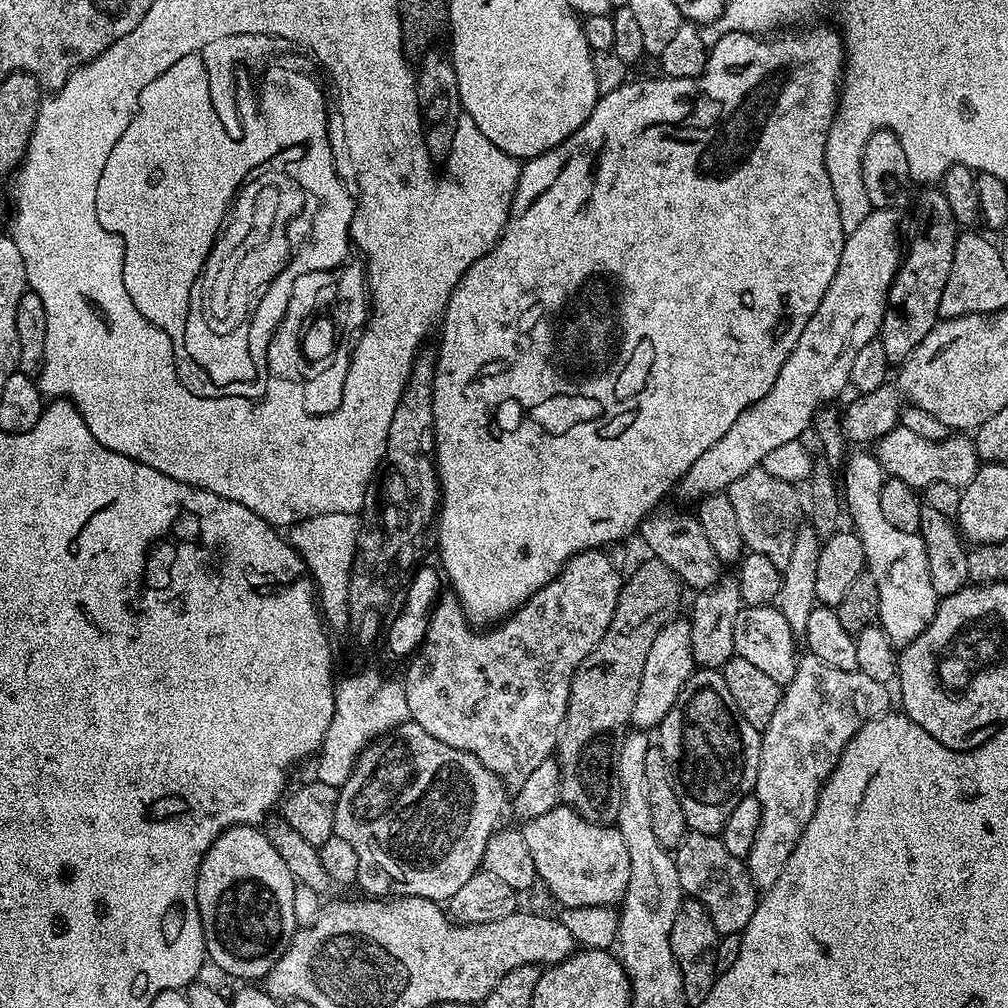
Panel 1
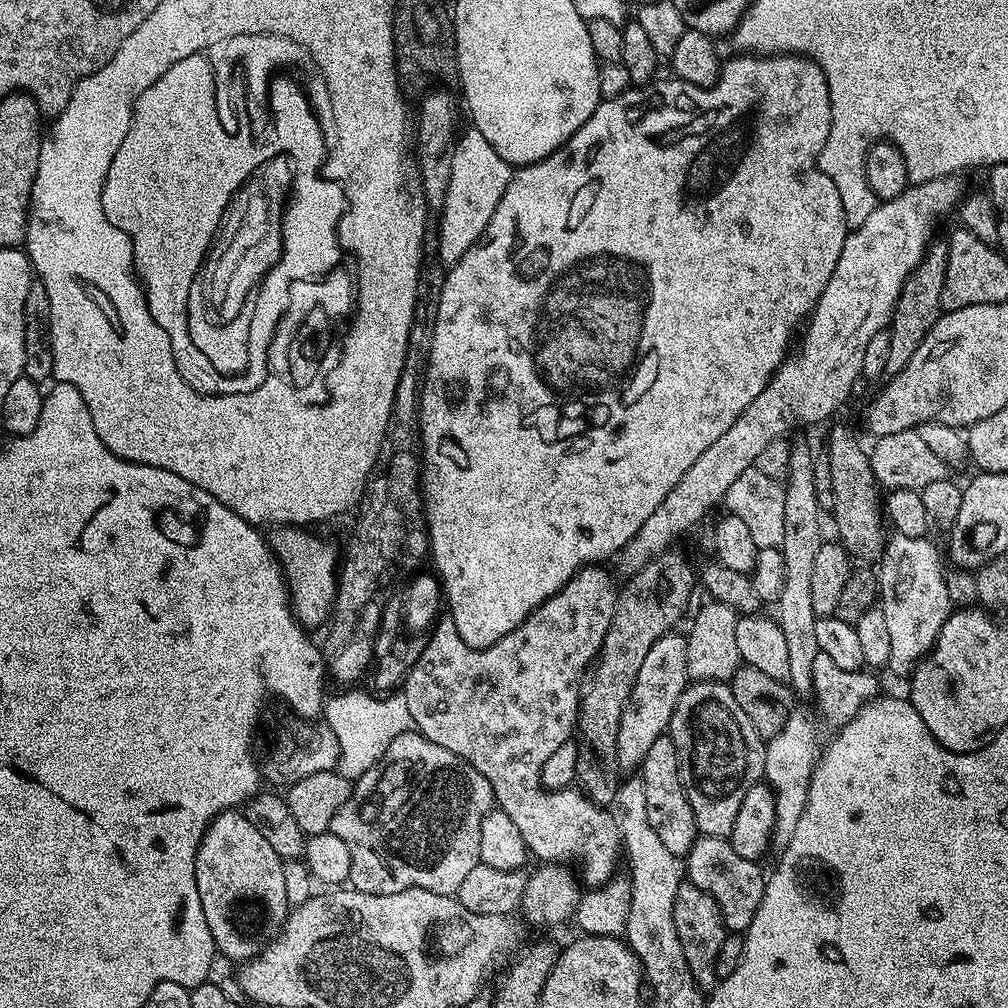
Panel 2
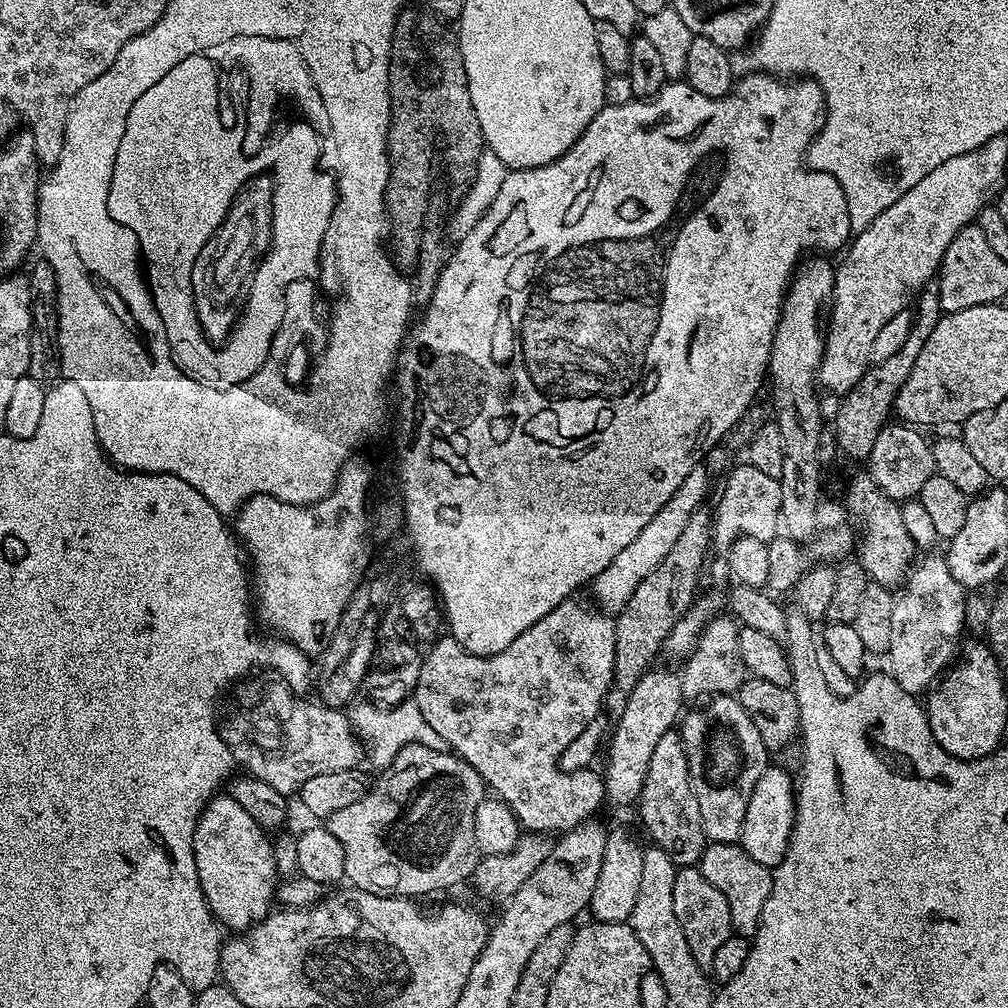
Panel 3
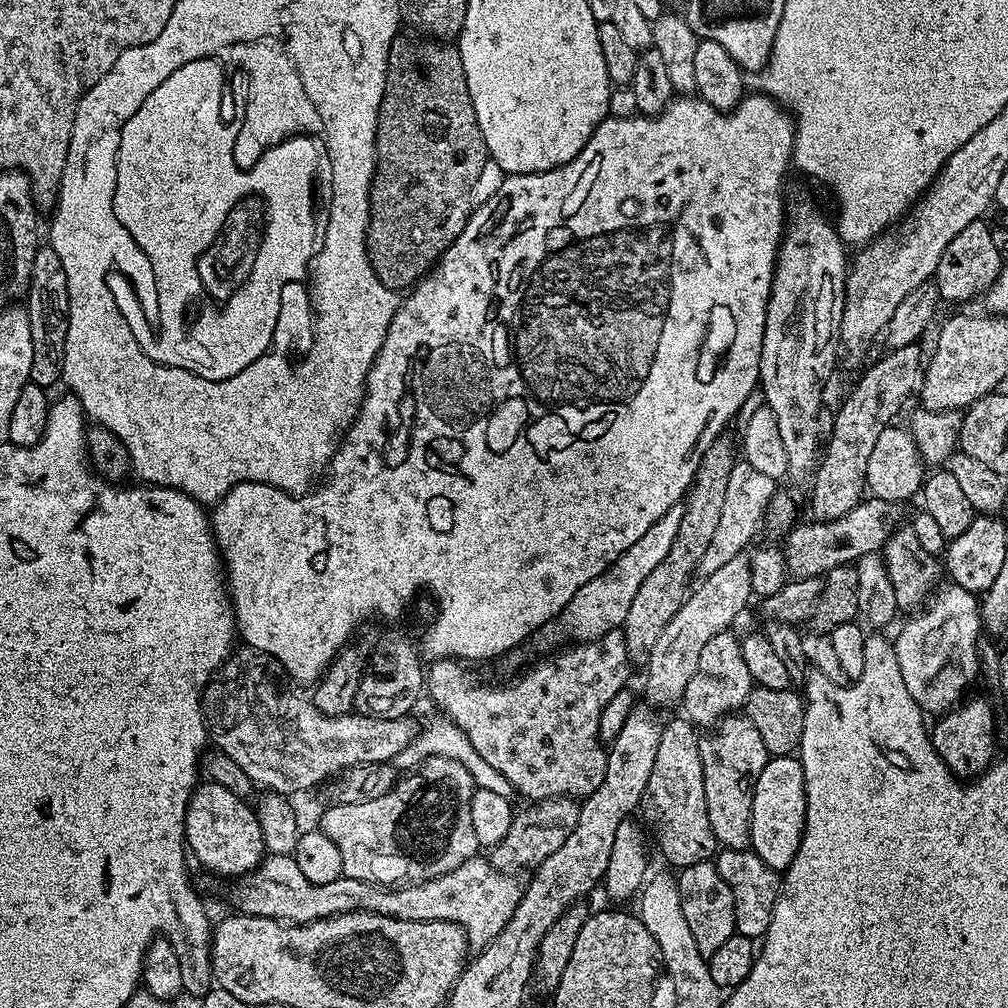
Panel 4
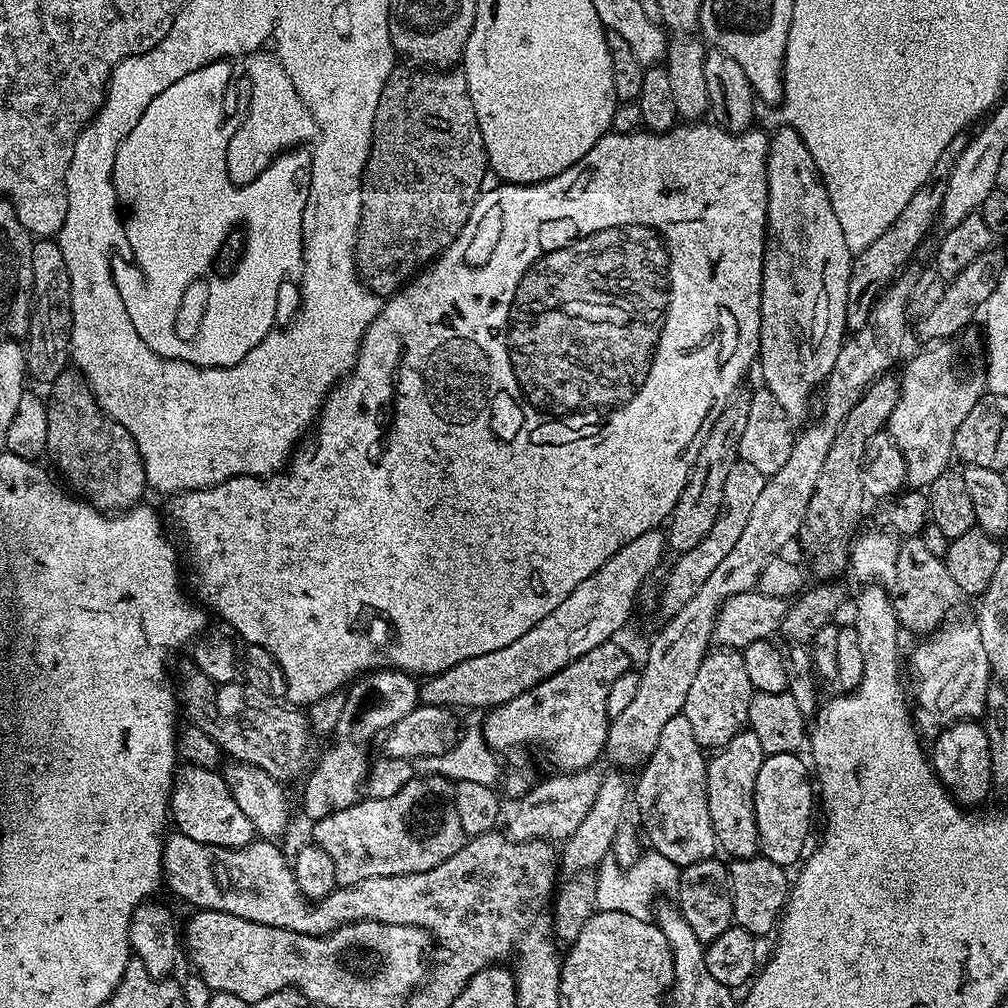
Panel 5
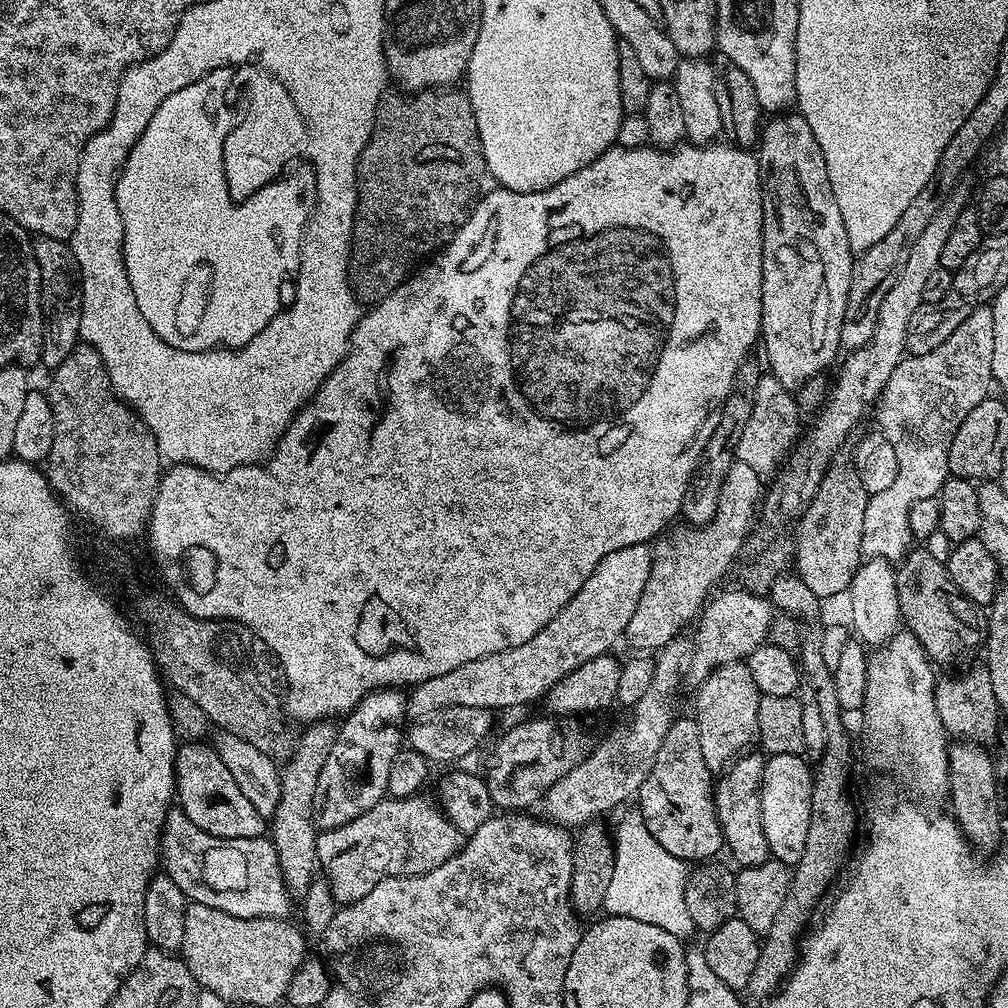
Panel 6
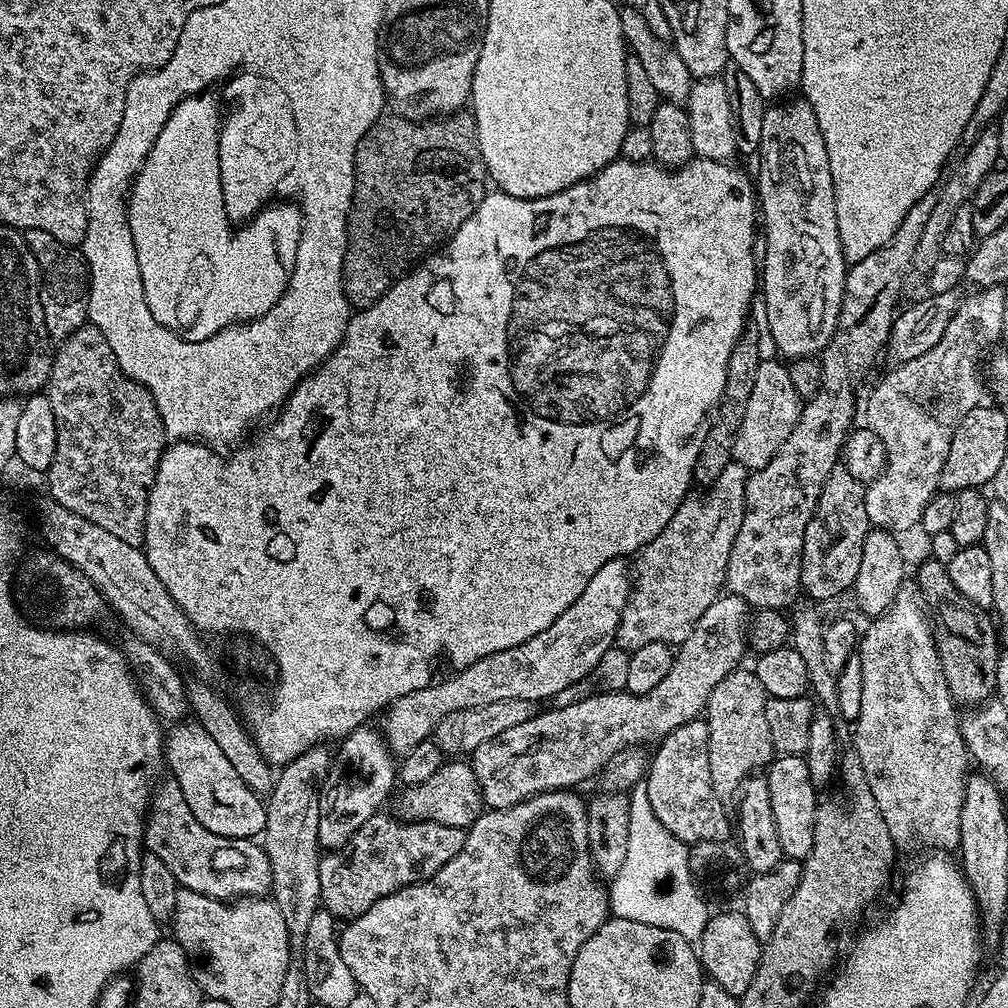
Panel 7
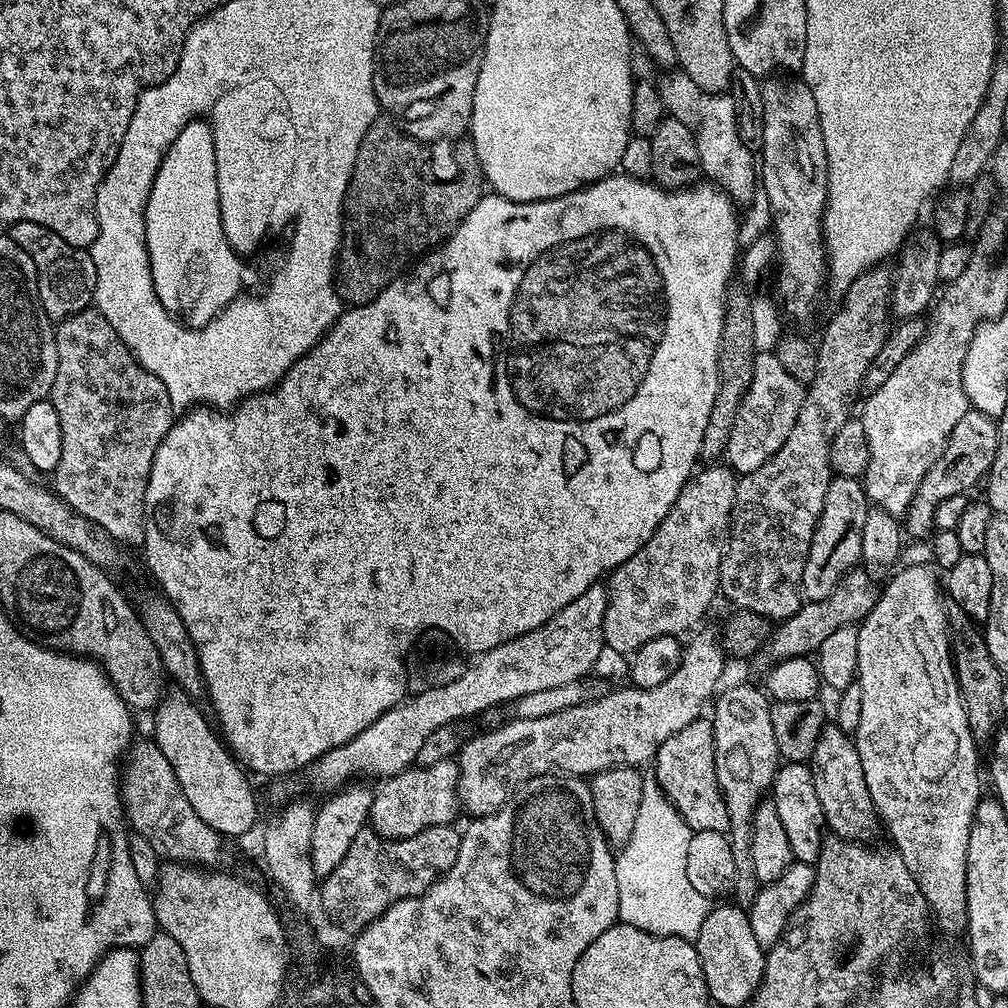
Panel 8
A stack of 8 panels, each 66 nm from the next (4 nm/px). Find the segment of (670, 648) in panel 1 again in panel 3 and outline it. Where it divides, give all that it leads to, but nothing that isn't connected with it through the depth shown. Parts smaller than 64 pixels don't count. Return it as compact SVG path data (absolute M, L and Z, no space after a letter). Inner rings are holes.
M659 666L644 673L644 677L627 693L624 709L614 720L608 750L608 769L603 769L604 790L609 801L616 804L635 805L640 799L640 791L646 782L646 770L650 770L650 758L654 746L662 739L662 734L673 731L685 703L684 691L680 689L680 677L674 671L667 672Z

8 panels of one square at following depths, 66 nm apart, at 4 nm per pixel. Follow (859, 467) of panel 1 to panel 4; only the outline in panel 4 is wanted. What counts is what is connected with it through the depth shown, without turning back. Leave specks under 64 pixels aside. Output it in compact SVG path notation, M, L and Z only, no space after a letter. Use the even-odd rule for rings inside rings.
M951 582L945 584L945 588L935 589L934 595L919 611L909 615L912 617L894 636L902 682L906 682L912 702L924 714L952 711L965 699L964 691L980 672L980 656L976 653L976 643L982 633L980 600L977 593L968 592L962 586Z

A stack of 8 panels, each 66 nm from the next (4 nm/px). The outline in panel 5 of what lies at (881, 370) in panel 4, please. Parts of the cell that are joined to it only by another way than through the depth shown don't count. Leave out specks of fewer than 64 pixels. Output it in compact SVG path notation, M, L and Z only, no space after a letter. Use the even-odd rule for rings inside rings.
M885 374L875 380L858 400L858 406L846 414L846 422L838 430L834 438L834 446L830 446L830 454L826 454L826 462L822 465L822 474L818 474L818 486L814 486L814 494L810 498L810 506L806 510L802 541L804 548L812 555L812 572L821 581L828 582L840 571L848 568L850 545L857 535L856 527L860 524L860 515L864 512L866 493L862 482L862 470L866 446L874 434L878 434L887 425L894 406L898 406L900 382L895 375Z

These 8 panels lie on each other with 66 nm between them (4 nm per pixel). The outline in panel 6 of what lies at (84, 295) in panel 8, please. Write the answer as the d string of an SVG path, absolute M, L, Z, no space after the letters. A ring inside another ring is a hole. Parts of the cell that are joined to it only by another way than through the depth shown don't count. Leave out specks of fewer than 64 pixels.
M36 236L32 241L32 249L40 271L40 309L44 315L45 326L39 363L45 364L48 370L55 370L58 366L62 366L62 362L66 362L66 358L77 348L80 340L80 311L82 310L80 267L76 264L76 256L71 247L65 241L55 240L49 236Z

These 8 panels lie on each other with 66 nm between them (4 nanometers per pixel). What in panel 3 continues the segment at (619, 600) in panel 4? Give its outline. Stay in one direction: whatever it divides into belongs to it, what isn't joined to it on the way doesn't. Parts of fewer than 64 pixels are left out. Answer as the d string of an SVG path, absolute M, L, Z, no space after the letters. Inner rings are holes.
M704 466L690 470L690 474L686 474L685 480L682 481L682 486L678 486L678 490L670 494L670 502L666 502L666 506L662 506L662 510L658 510L658 514L654 514L650 522L646 522L646 527L638 533L638 538L634 538L630 546L621 550L614 558L614 562L610 562L606 570L602 570L602 574L594 577L590 591L593 598L597 600L595 603L599 611L605 614L621 612L626 602L630 602L630 594L638 590L638 582L642 582L642 578L646 578L646 574L650 574L650 570L654 570L654 566L658 566L658 562L662 562L662 558L670 554L678 534L682 534L682 526L690 522L690 514L701 511L703 504L700 503L704 500L704 479L707 476L708 472Z

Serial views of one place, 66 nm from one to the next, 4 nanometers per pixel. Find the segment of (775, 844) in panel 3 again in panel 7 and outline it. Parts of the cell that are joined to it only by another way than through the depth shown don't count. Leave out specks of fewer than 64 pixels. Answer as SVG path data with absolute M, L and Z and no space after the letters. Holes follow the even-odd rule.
M777 755L766 769L770 786L770 810L774 812L774 826L778 828L778 842L782 842L785 857L804 861L814 846L814 814L818 803L818 788L812 784L810 771L803 755Z

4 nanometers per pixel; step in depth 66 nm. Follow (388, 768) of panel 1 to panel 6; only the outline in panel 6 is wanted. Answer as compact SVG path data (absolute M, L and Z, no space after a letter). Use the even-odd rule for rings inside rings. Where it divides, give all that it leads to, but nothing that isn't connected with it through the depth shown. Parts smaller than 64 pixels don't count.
M424 794L407 796L401 800L382 799L373 808L366 810L366 814L358 814L358 818L337 828L323 829L316 838L316 854L322 865L323 875L340 906L366 898L366 894L370 894L370 890L374 890L378 882L391 876L410 876L434 870L459 852L461 847L462 833L444 815L439 803L432 798L427 800Z

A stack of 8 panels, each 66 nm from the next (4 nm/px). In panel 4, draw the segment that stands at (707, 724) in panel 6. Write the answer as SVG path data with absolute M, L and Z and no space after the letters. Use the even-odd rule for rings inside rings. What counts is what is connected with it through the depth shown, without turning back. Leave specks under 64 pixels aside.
M731 631L714 634L714 638L706 642L698 658L698 670L694 670L694 678L686 682L682 701L683 715L697 726L715 726L724 717L739 713L747 705L748 695L752 693L754 685L750 670L742 658L740 640L732 635Z

